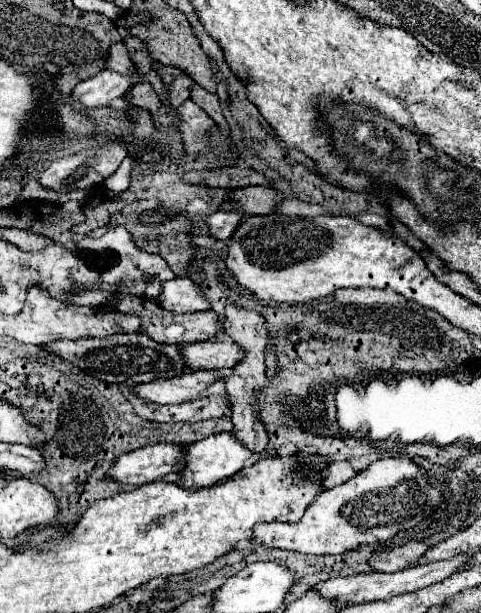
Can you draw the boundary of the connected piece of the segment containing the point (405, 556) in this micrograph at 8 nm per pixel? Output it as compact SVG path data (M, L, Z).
M408 542L398 548L386 548L382 552L374 552L368 558L368 564L372 566L374 572L394 572L400 568L408 568L412 562L418 560L418 556L428 550L426 544L422 542Z

